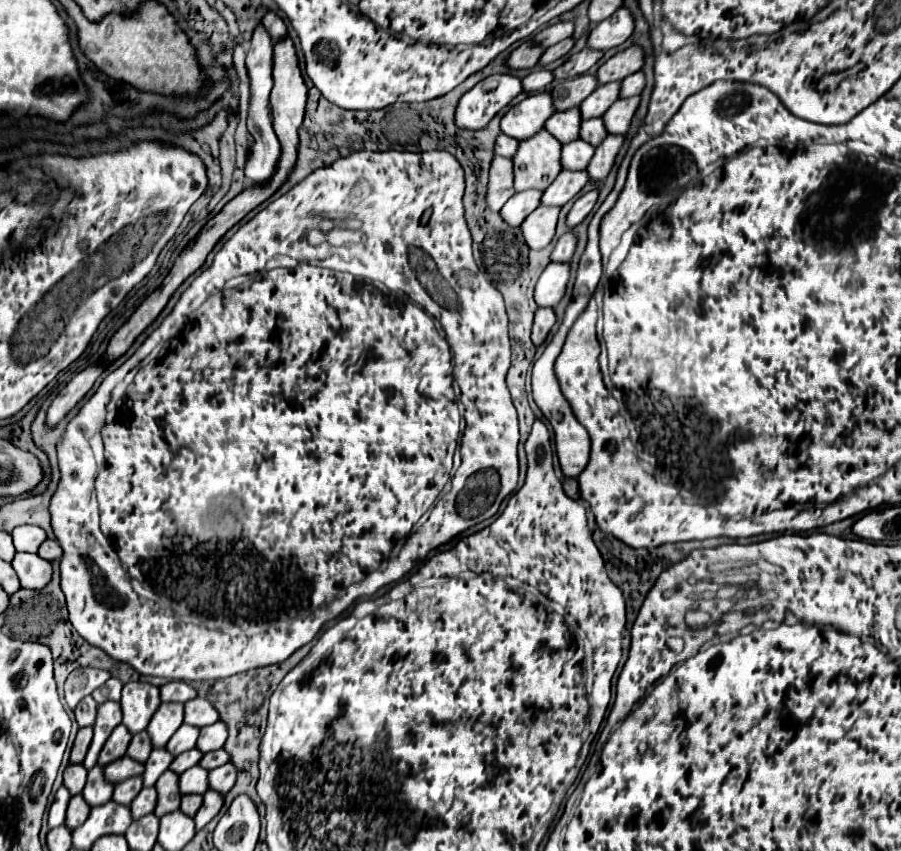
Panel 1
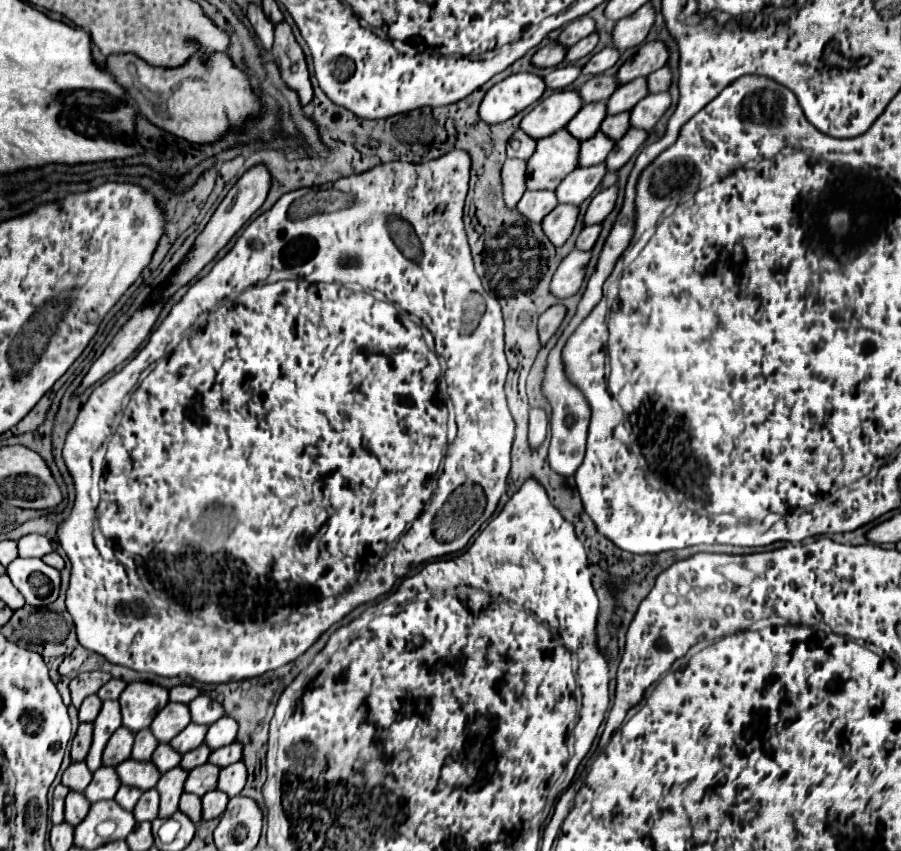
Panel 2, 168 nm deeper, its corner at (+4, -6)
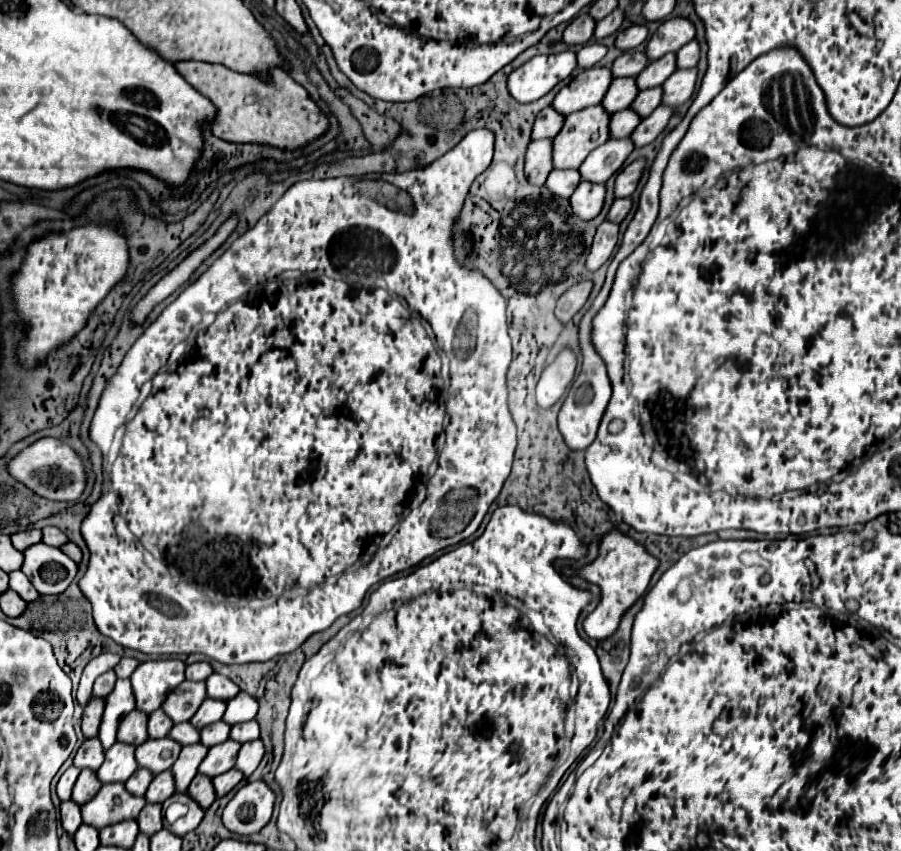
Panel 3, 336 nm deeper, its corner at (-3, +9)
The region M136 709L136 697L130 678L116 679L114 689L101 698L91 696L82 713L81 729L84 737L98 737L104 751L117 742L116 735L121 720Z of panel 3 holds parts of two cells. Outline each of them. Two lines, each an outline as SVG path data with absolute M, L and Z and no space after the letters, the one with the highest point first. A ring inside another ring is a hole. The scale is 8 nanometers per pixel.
M130 678L116 679L114 689L104 697L105 709L99 726L98 739L104 751L117 742L116 735L121 720L133 709L136 709L136 697L130 683Z
M91 696L90 701L86 703L82 713L81 729L84 737L98 737L99 726L102 721L102 715L105 709L104 698Z

